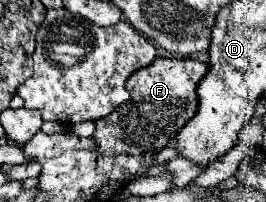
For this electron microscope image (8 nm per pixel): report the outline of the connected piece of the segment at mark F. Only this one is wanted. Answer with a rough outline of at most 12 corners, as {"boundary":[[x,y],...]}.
{"boundary":[[162,59],[96,121],[100,153],[164,149],[196,113],[208,65]]}

